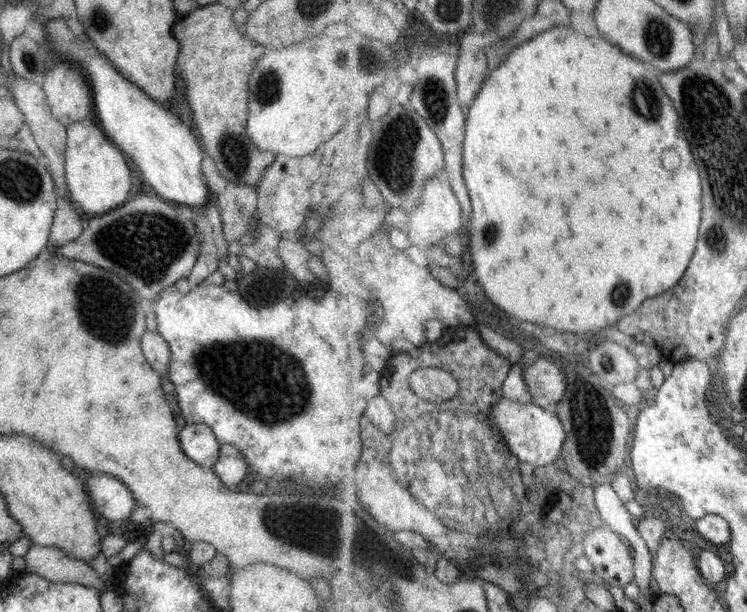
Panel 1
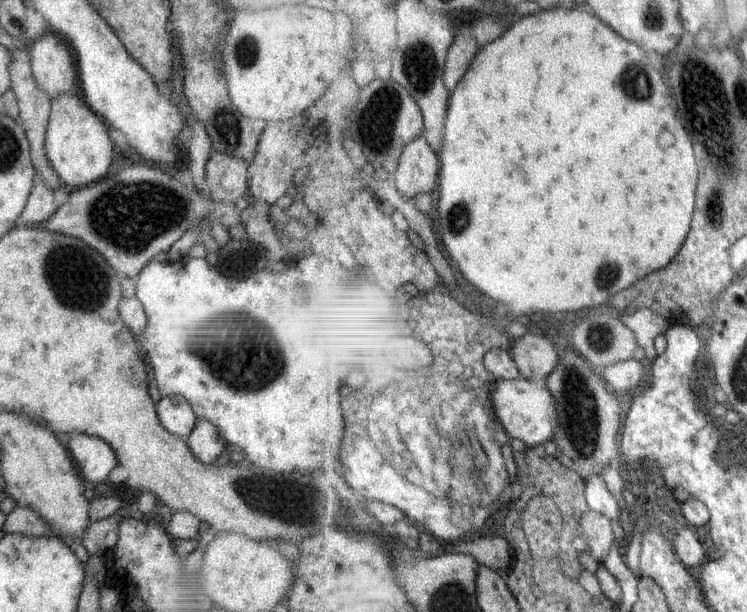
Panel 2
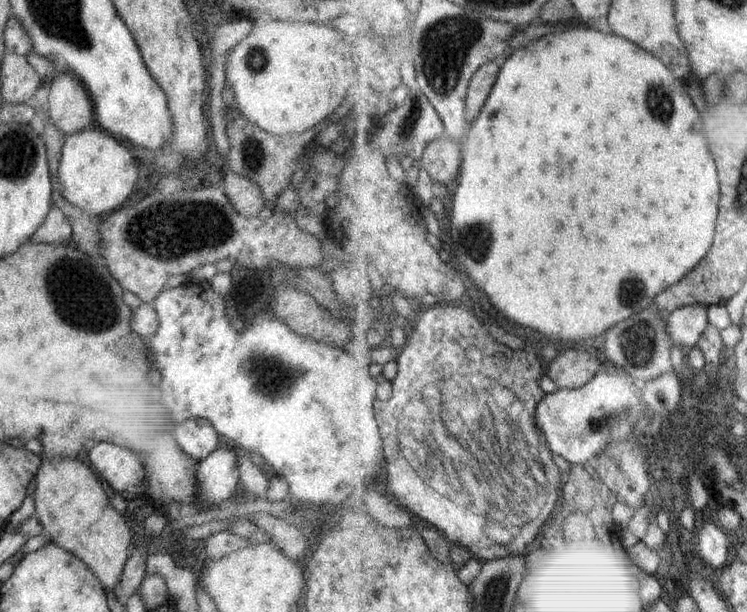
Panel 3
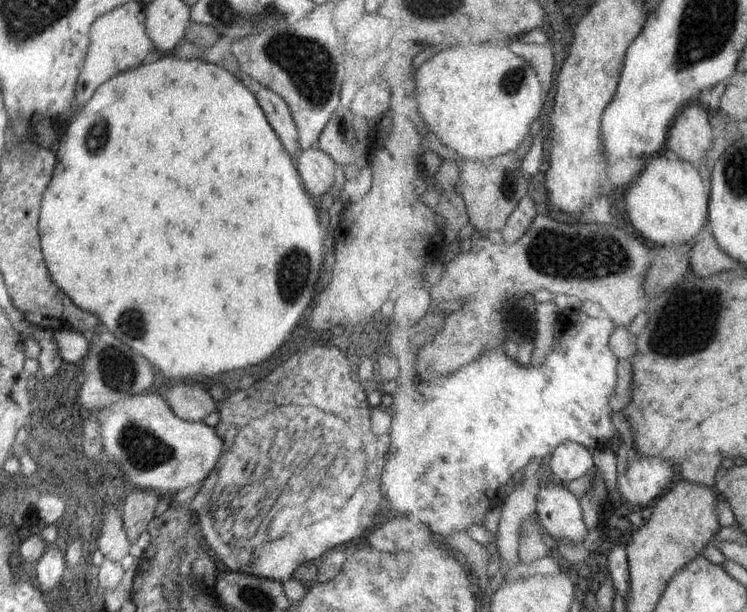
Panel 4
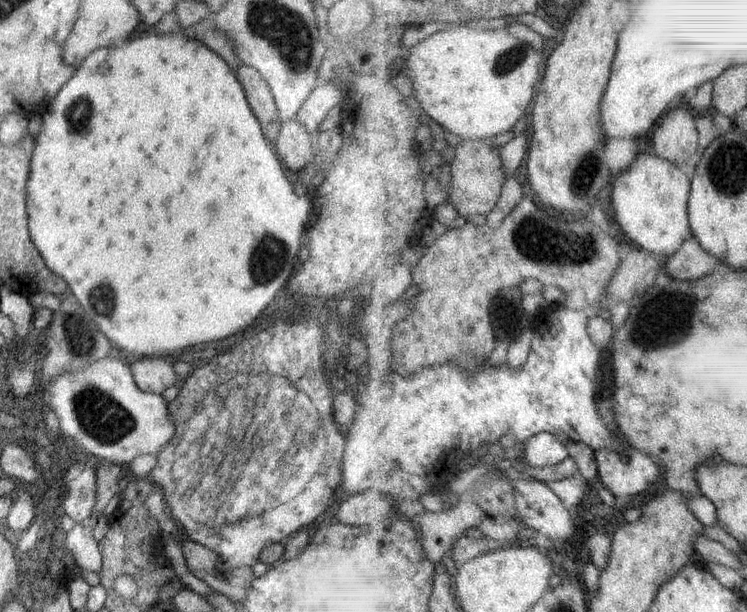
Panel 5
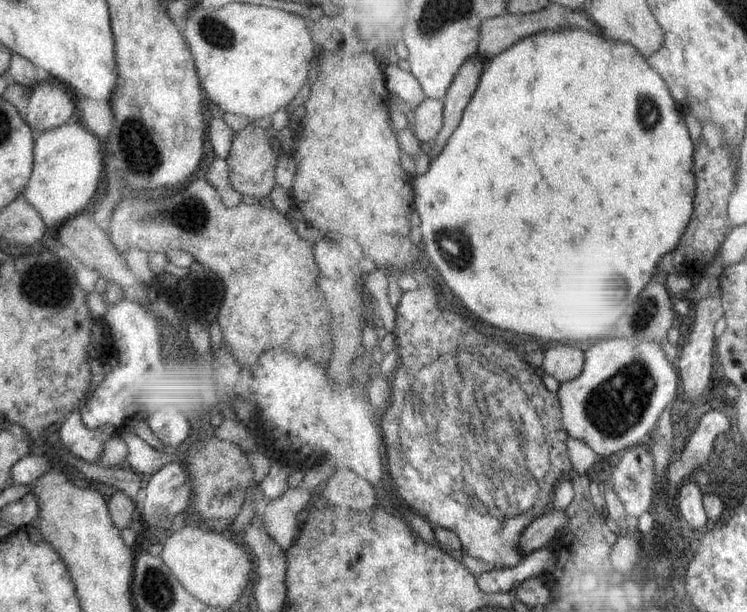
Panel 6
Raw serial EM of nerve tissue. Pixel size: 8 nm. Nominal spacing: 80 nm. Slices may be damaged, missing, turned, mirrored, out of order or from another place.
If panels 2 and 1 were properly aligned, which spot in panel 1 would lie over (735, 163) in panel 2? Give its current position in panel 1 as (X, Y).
(741, 179)

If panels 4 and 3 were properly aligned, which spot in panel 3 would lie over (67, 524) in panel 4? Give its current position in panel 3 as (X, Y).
(693, 493)

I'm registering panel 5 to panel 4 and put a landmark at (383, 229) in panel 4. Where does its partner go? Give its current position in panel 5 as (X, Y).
(362, 209)

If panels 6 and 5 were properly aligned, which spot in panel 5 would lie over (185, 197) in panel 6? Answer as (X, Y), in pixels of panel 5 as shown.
(540, 224)

